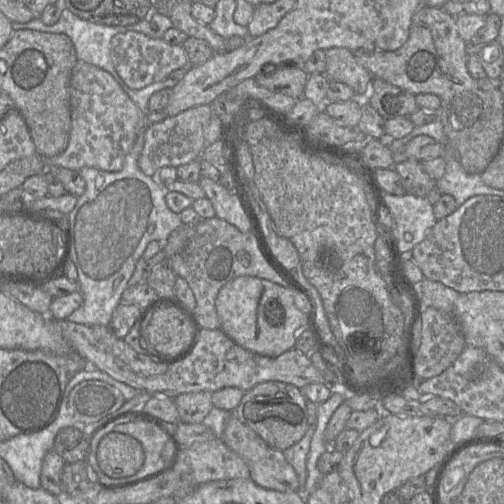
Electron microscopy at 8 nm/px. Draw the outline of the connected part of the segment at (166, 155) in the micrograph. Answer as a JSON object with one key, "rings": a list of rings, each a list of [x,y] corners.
{"rings":[[[210,105],[187,109],[161,122],[147,125],[144,129],[144,146],[138,166],[146,176],[154,176],[163,167],[179,167],[201,158],[205,148],[204,130],[212,117]]]}

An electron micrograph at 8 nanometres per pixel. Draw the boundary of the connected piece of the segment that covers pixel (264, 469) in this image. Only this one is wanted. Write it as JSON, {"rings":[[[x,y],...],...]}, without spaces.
{"rings":[[[231,413],[221,437],[224,444],[236,452],[247,464],[250,479],[258,486],[279,492],[299,491],[299,481],[293,467],[286,461],[283,452],[271,448],[252,429],[243,424],[234,413]]]}

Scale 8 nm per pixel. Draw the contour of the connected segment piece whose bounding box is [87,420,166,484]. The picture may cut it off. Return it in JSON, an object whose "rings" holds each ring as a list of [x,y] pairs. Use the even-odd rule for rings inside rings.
{"rings":[[[117,420],[99,431],[91,445],[88,454],[88,463],[104,484],[124,484],[139,478],[150,476],[160,471],[166,454],[166,433],[155,423],[146,421],[124,422]],[[110,432],[126,433],[139,441],[143,450],[143,464],[133,476],[125,478],[111,478],[100,468],[97,461],[97,450],[101,439]]]}

